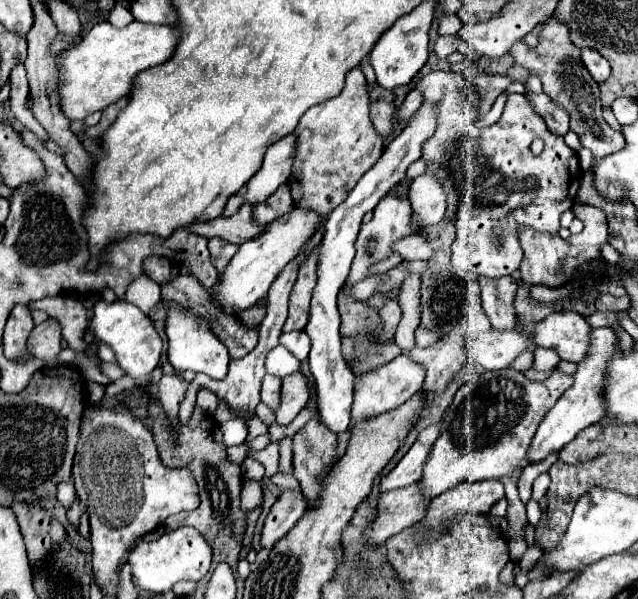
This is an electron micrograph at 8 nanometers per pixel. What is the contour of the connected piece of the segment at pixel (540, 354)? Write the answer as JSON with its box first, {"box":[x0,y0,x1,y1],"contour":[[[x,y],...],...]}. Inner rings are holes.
{"box":[534,347,562,371],"contour":[[[544,347],[534,349],[534,367],[536,367],[536,371],[552,371],[560,361],[562,361],[560,355],[556,355],[554,351],[548,351]]]}

